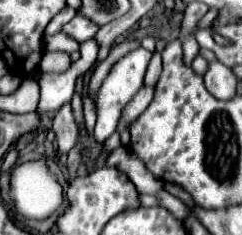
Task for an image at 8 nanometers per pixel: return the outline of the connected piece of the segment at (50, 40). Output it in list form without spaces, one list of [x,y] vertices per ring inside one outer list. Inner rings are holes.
[[[59,33],[59,35],[44,36],[43,50],[44,53],[51,51],[69,51],[69,53],[73,53],[73,51],[79,51],[79,45],[71,35]]]

